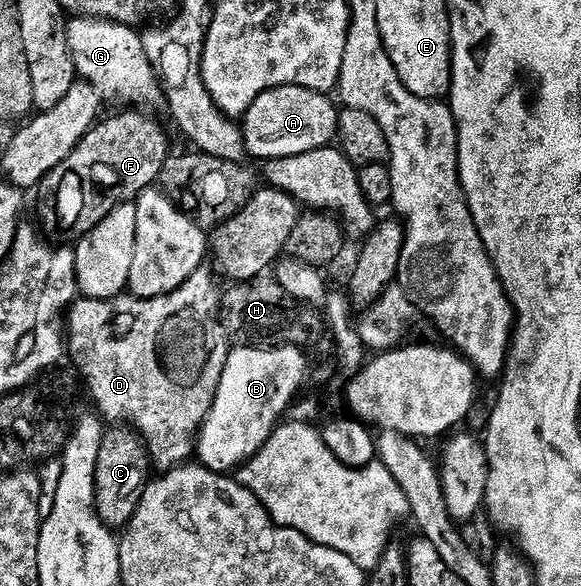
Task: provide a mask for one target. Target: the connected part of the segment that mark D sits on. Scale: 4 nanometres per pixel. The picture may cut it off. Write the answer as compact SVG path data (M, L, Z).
M195 271L173 293L152 299L139 299L130 293L115 299L79 297L68 307L65 316L65 347L69 359L79 366L99 406L98 414L108 424L130 425L138 431L152 464L160 472L181 467L196 454L199 430L217 397L221 373L225 373L229 340L221 314L221 287L215 284L216 276L208 271Z

